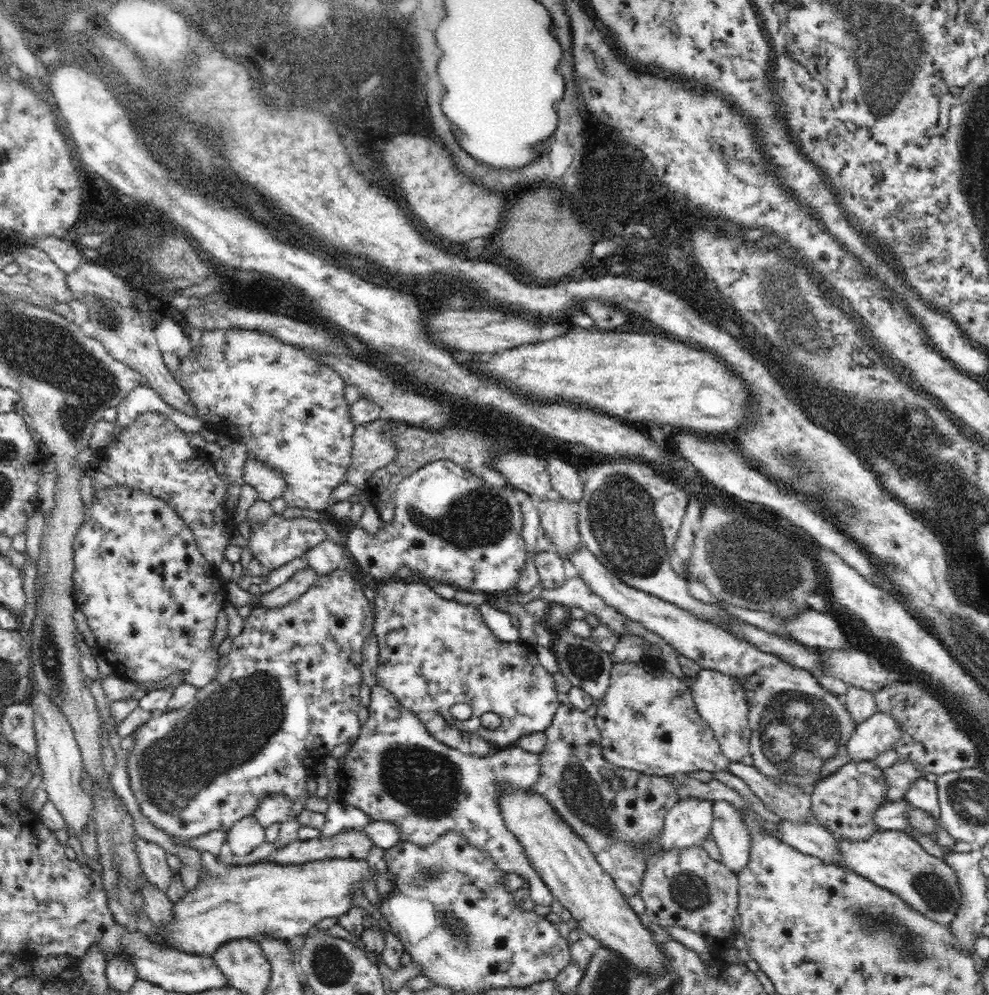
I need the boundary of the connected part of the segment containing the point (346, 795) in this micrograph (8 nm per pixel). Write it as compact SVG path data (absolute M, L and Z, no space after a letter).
M376 683L370 688L370 703L367 707L369 710L369 717L366 720L366 723L362 724L358 740L351 745L351 748L346 755L346 763L340 768L342 773L344 773L342 774L342 778L339 779L340 800L365 810L368 814L372 815L372 819L374 819L374 821L383 819L394 823L400 823L400 825L402 825L400 826L400 829L402 829L402 841L410 840L412 842L426 844L434 842L435 839L447 834L450 830L462 831L462 835L466 836L466 839L470 839L470 843L474 846L480 846L482 850L488 850L489 855L496 859L502 870L505 870L505 872L508 873L516 871L522 875L524 879L527 878L530 880L531 897L535 905L552 905L552 901L554 899L552 891L546 886L546 884L544 884L544 881L540 878L539 873L532 868L532 865L528 862L526 855L523 853L522 847L516 841L516 838L504 827L503 819L498 812L498 804L496 802L495 783L498 783L499 780L506 780L510 783L514 783L514 787L534 788L534 785L537 783L540 776L538 754L530 752L529 750L524 750L524 748L520 747L518 744L505 746L505 748L501 749L502 752L498 752L498 754L494 754L490 757L461 754L458 749L446 746L439 737L432 735L426 729L426 725L418 719L417 715L409 708L406 708L396 698L396 695L393 692L390 692L385 686Z

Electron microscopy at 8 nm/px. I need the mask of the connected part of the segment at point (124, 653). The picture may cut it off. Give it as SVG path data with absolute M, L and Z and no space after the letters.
M114 489L113 492L104 493L100 491L95 495L94 504L89 508L85 517L85 525L81 528L73 546L74 560L77 563L77 569L73 574L74 584L78 591L77 605L79 610L87 616L91 631L97 639L97 649L110 661L111 671L124 680L136 682L145 692L146 688L158 688L160 682L164 682L170 674L177 671L187 671L184 682L192 684L196 688L212 682L216 672L218 655L217 649L210 649L208 644L210 644L210 638L214 632L216 618L222 615L227 599L226 583L219 575L217 568L210 565L198 550L190 528L182 522L182 519L178 518L178 515L168 505L162 504L162 501L146 497L140 492L130 492L130 489Z

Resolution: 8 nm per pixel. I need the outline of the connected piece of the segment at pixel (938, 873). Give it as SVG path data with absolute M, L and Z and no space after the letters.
M881 831L872 842L858 844L841 842L845 866L856 874L871 880L876 886L889 890L906 905L926 916L932 922L948 928L958 910L965 905L964 890L951 862L930 855L922 846L904 832Z

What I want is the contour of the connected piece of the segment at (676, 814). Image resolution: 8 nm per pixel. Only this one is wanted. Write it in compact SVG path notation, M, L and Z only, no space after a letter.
M688 796L678 802L666 815L666 834L662 849L670 846L701 846L713 824L715 802Z

